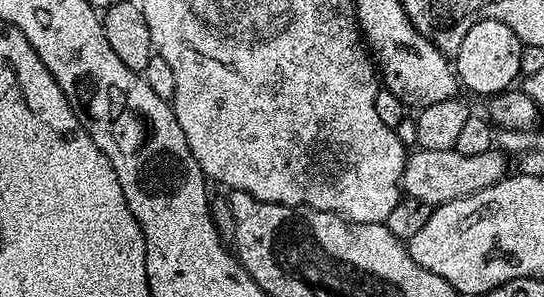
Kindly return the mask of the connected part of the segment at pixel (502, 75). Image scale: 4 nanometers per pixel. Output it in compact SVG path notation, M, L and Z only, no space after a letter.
M494 20L472 21L455 54L455 71L460 87L482 98L510 91L521 76L519 54L522 47L521 39L515 30L511 30L511 26L503 26L503 22Z

